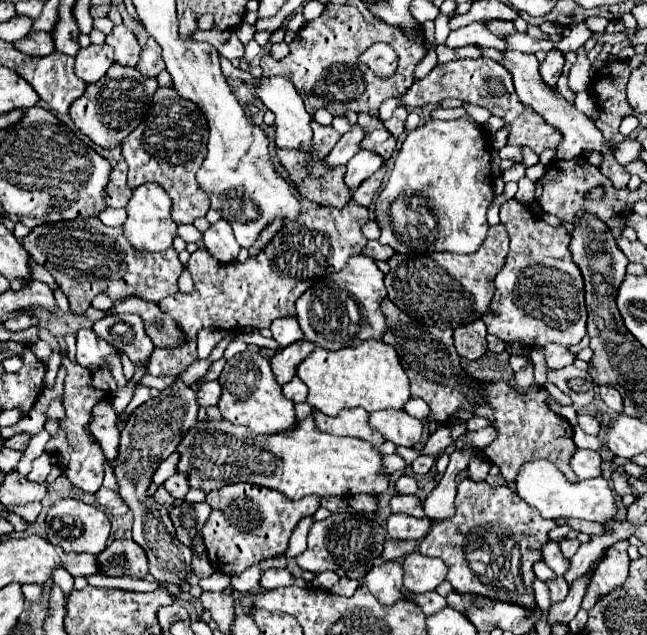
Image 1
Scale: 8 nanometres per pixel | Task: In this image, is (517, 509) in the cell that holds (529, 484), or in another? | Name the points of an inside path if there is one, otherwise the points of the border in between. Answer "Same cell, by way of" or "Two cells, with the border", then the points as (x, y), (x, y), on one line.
Two cells, with the border (517, 491), (518, 495), (524, 501), (526, 501), (526, 503), (528, 503), (530, 507), (537, 509), (544, 519), (555, 520)

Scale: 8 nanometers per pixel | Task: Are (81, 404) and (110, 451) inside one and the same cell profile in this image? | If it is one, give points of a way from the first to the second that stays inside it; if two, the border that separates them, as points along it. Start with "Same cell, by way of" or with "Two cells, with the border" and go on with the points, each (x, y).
Two cells, with the border (105, 458), (100, 444), (91, 436), (88, 428), (91, 423), (94, 405), (106, 395)

